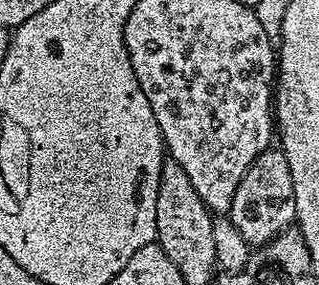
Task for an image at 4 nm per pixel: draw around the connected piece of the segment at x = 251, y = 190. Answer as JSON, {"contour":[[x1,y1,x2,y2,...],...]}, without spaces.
{"contour":[[280,147,265,149,255,159,255,163,247,167,247,175,243,175,239,187,235,187,227,216,251,247,260,247,274,241,296,222,295,187,291,183,291,167,287,167,285,153]]}

